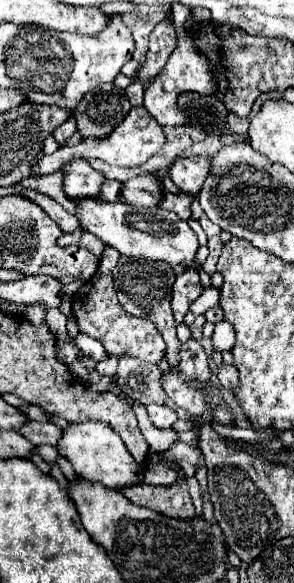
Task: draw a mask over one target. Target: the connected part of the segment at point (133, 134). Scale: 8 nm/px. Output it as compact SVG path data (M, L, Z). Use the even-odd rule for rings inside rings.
M144 106L132 108L128 112L128 116L124 118L124 122L120 126L116 126L106 138L86 138L82 140L78 146L64 146L58 148L54 154L44 154L38 168L40 174L54 174L62 168L62 164L70 162L72 158L98 158L106 164L114 164L114 166L138 166L142 162L146 162L150 156L154 156L162 146L164 146L166 138L162 132L162 126L147 112Z

